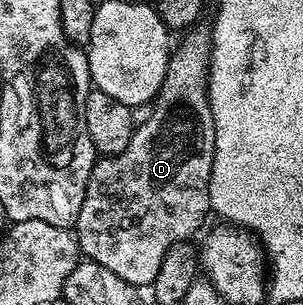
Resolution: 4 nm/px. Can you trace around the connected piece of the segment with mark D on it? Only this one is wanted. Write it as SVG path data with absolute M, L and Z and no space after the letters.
M198 23L184 34L181 42L176 42L175 48L170 52L167 71L163 75L161 90L153 98L151 104L153 110L147 119L147 123L136 126L131 135L131 143L127 143L127 148L114 157L101 157L93 165L91 179L87 183L87 191L83 195L83 207L79 207L77 224L75 226L75 236L77 238L77 248L80 256L85 259L103 259L103 263L119 279L123 279L129 285L138 287L152 286L155 275L159 275L159 266L163 263L163 255L175 247L175 243L188 241L194 235L193 232L205 221L205 216L210 216L209 207L209 180L211 179L211 167L213 166L213 156L215 155L215 119L211 115L211 103L209 102L209 60L213 50L213 34L208 28L204 29L204 24Z

